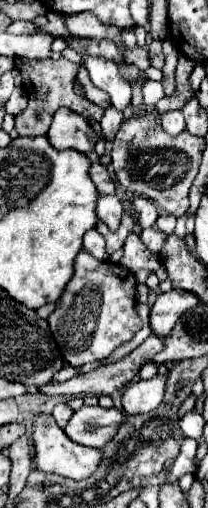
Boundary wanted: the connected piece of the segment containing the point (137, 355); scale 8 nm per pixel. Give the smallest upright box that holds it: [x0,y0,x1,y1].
[39,334,165,396]

